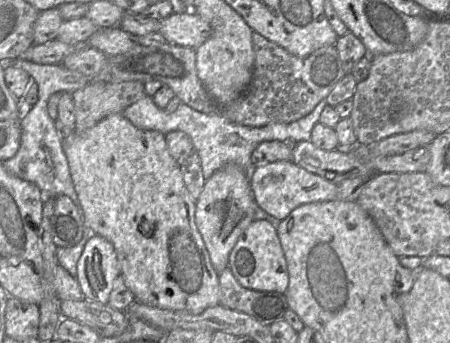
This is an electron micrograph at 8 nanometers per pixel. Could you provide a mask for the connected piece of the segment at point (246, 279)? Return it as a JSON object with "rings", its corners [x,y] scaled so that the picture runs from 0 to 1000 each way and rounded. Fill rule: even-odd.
{"rings":[[[564,638],[516,723],[509,741],[507,778],[527,822],[544,840],[633,854],[642,805],[613,653],[591,638]]]}

